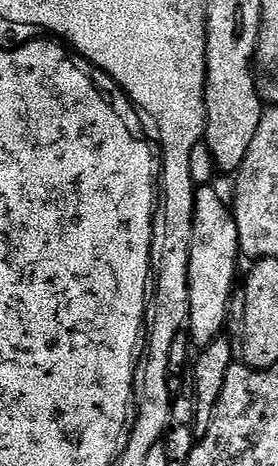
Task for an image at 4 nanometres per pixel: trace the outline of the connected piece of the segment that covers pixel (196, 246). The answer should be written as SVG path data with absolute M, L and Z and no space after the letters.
M202 187L194 194L194 226L192 227L192 251L188 263L188 295L190 296L190 320L188 332L191 342L195 346L205 347L223 336L228 314L230 297L235 291L234 276L238 273L238 259L240 252L236 219L228 201L225 201L214 187Z

